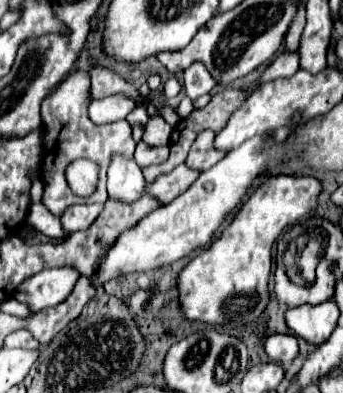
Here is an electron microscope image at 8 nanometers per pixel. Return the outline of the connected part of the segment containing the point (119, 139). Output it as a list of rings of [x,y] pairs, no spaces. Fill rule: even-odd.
[[[83,71],[71,73],[51,95],[41,105],[41,117],[43,117],[43,127],[45,127],[45,151],[43,151],[43,161],[41,161],[41,171],[45,177],[45,193],[43,193],[43,205],[53,213],[61,215],[69,205],[75,203],[85,203],[87,199],[107,199],[107,187],[105,187],[105,175],[107,167],[111,163],[113,153],[123,153],[125,157],[131,157],[135,151],[135,141],[131,137],[131,127],[127,121],[115,121],[109,125],[95,125],[89,115],[89,75]],[[87,157],[91,161],[97,161],[101,167],[99,175],[99,185],[97,191],[91,197],[77,197],[67,185],[65,179],[65,167],[75,161]]]

